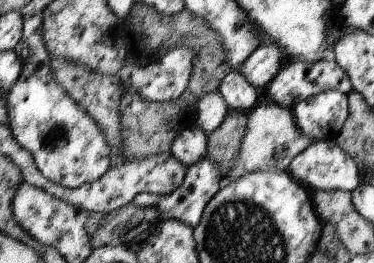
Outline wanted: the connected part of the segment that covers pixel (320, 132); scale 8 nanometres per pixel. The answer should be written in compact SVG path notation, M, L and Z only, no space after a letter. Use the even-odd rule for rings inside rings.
M337 90L318 93L293 109L294 120L305 137L335 141L348 116L348 97Z

